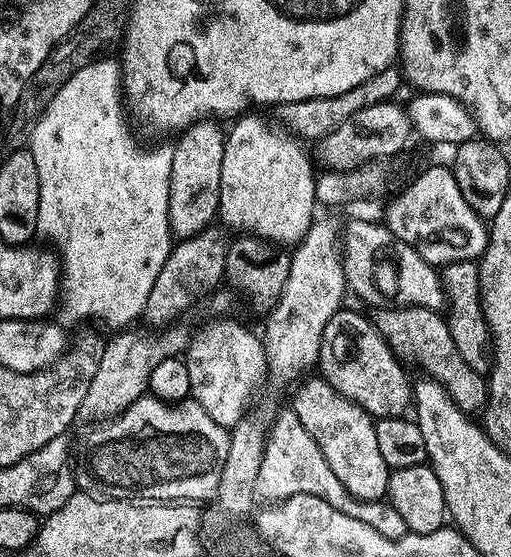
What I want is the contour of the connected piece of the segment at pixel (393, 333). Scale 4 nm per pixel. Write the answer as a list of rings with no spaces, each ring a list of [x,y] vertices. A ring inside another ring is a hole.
[[[424,306],[380,308],[375,311],[374,325],[376,331],[388,341],[388,347],[397,358],[413,358],[424,369],[421,371],[427,377],[447,386],[448,395],[465,414],[472,416],[475,415],[475,410],[480,412],[487,407],[487,377],[474,372],[474,368],[470,368],[466,360],[462,360],[462,352],[458,352],[458,344],[454,344],[454,336],[450,336],[450,328],[443,313],[428,310]]]

